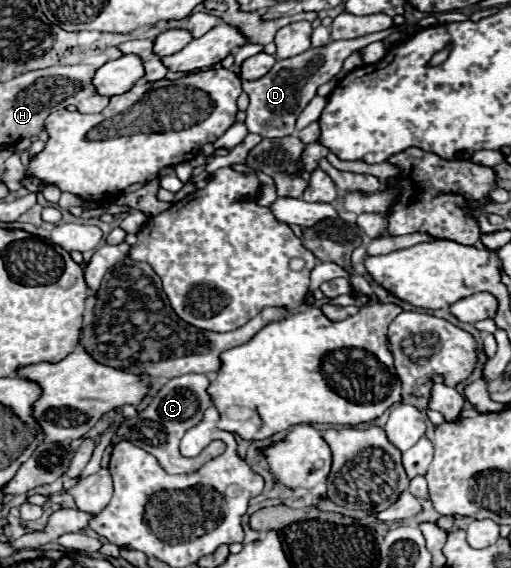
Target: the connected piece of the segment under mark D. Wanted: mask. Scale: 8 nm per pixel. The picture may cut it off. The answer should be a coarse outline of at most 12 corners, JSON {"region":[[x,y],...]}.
{"region":[[388,33],[332,41],[242,81],[248,131],[292,135],[316,89]]}

